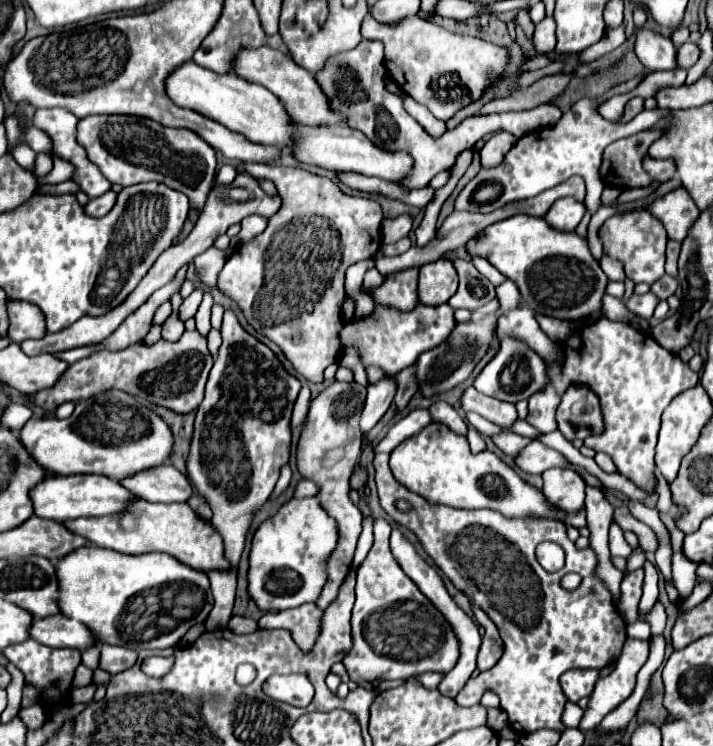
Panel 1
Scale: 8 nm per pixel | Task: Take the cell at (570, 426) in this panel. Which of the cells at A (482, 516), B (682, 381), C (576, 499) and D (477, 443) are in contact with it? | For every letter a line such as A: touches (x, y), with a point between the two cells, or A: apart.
A: apart
B: touches (599, 403)
C: apart
D: apart

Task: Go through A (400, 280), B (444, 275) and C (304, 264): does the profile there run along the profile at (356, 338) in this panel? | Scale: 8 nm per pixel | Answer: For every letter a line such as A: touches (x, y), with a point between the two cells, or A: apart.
A: touches (396, 307)
B: touches (432, 305)
C: touches (340, 336)

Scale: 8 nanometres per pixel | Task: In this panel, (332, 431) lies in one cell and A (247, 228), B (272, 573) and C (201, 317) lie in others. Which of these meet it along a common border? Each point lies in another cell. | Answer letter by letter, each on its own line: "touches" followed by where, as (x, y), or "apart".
A: apart
B: touches (333, 548)
C: apart

